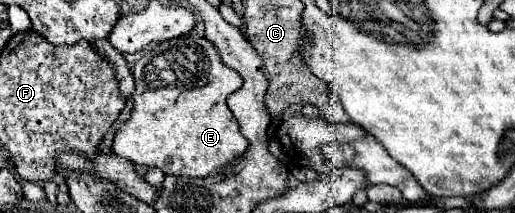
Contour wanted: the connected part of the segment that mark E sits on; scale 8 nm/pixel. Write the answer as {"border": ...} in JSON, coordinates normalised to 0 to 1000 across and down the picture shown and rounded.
{"border":[[[381,150],[350,178],[334,178],[295,216],[256,329],[264,432],[256,451],[256,554],[225,620],[217,704],[221,723],[287,789],[311,789],[318,817],[342,826],[416,826],[458,770],[478,714],[482,657],[466,629],[454,535],[443,516],[439,460],[470,404],[470,366],[458,329],[443,319],[423,254],[423,225]]]}

